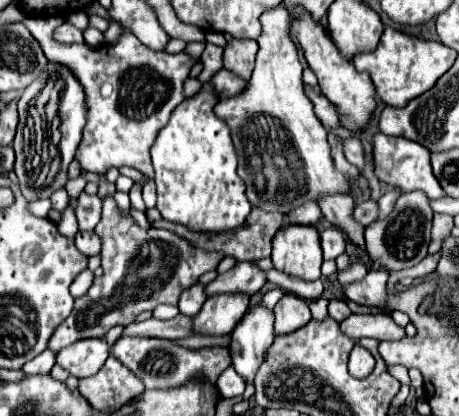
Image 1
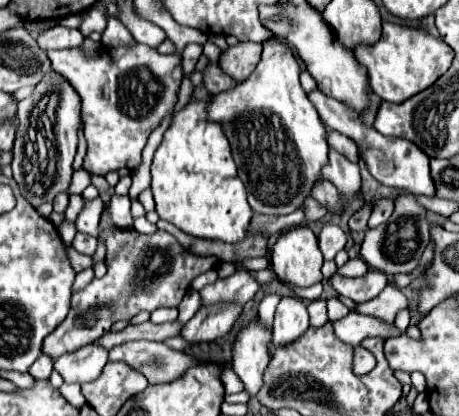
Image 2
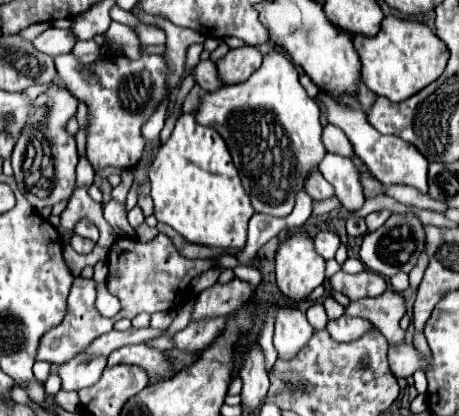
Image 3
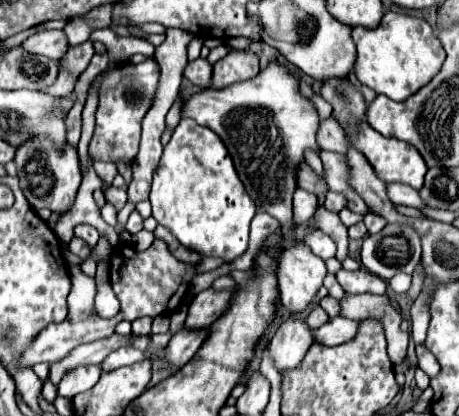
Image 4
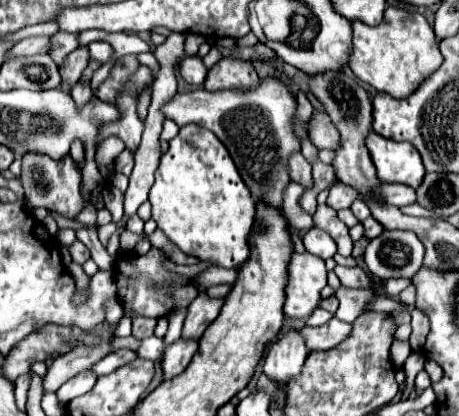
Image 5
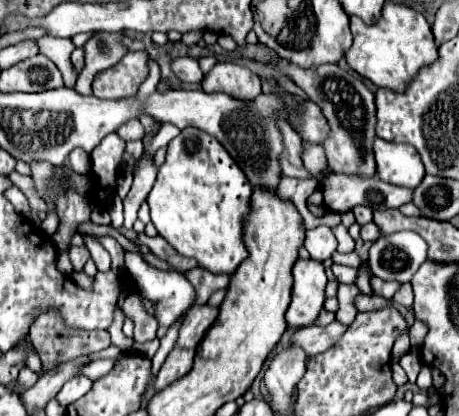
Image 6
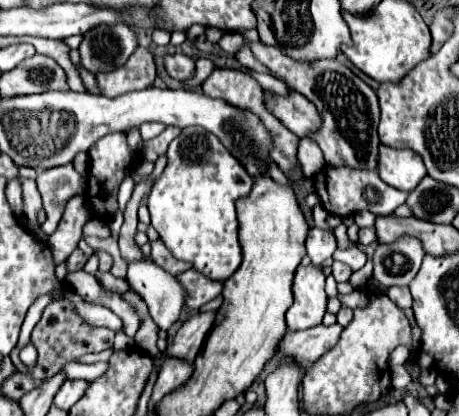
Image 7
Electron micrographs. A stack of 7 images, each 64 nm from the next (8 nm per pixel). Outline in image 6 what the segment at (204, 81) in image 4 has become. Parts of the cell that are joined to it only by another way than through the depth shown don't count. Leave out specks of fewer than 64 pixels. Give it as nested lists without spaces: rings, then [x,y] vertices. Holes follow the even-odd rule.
[[[182,56],[182,58],[172,60],[172,70],[174,70],[174,74],[176,74],[182,82],[200,84],[202,78],[204,78],[198,60],[196,60],[196,58],[190,58],[190,56]]]

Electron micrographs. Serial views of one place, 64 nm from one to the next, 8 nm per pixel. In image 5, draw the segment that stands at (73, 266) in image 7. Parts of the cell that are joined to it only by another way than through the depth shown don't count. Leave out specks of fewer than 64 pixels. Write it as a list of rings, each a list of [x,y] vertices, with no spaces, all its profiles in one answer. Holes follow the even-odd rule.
[[[74,240],[74,244],[70,246],[70,256],[72,256],[74,262],[84,264],[90,258],[90,252],[88,252],[88,248],[80,240]]]

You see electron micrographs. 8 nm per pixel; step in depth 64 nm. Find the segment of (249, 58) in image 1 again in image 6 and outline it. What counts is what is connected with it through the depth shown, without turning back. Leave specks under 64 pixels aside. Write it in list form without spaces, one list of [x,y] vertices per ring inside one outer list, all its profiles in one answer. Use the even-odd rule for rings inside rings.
[[[218,62],[202,80],[204,92],[228,92],[230,96],[252,100],[256,98],[260,88],[260,78],[246,66],[238,66],[232,62]]]

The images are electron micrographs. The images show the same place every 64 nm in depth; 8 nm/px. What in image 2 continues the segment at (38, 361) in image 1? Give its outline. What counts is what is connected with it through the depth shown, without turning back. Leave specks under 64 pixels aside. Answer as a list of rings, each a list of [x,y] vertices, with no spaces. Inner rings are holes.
[[[40,354],[40,356],[36,358],[36,362],[28,368],[28,372],[30,372],[34,378],[44,380],[44,378],[48,378],[48,376],[50,376],[50,372],[52,372],[52,364],[54,364],[54,360],[52,360],[50,356]]]

